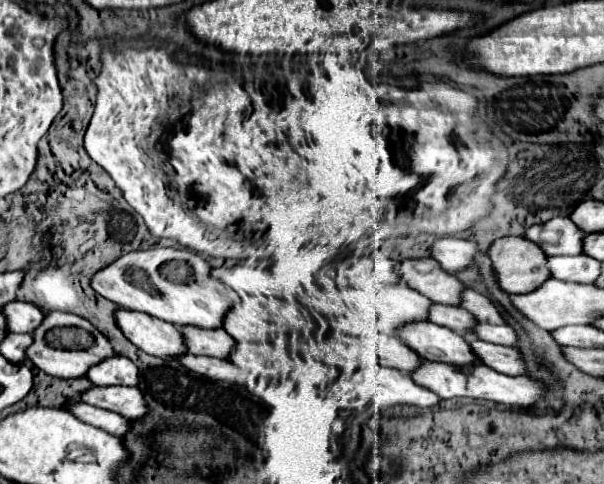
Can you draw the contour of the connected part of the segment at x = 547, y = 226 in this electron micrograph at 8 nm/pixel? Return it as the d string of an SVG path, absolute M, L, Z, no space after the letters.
M558 216L544 224L530 226L524 236L540 246L546 256L574 256L582 252L584 232L578 230L570 218Z

